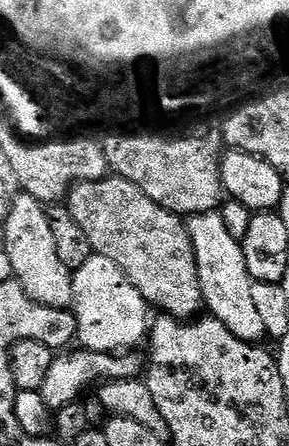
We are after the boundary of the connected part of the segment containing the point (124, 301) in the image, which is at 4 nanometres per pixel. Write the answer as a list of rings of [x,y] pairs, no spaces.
[[[92,253],[89,261],[73,273],[73,310],[77,321],[78,342],[86,350],[123,353],[135,349],[149,335],[149,304],[109,257]]]

